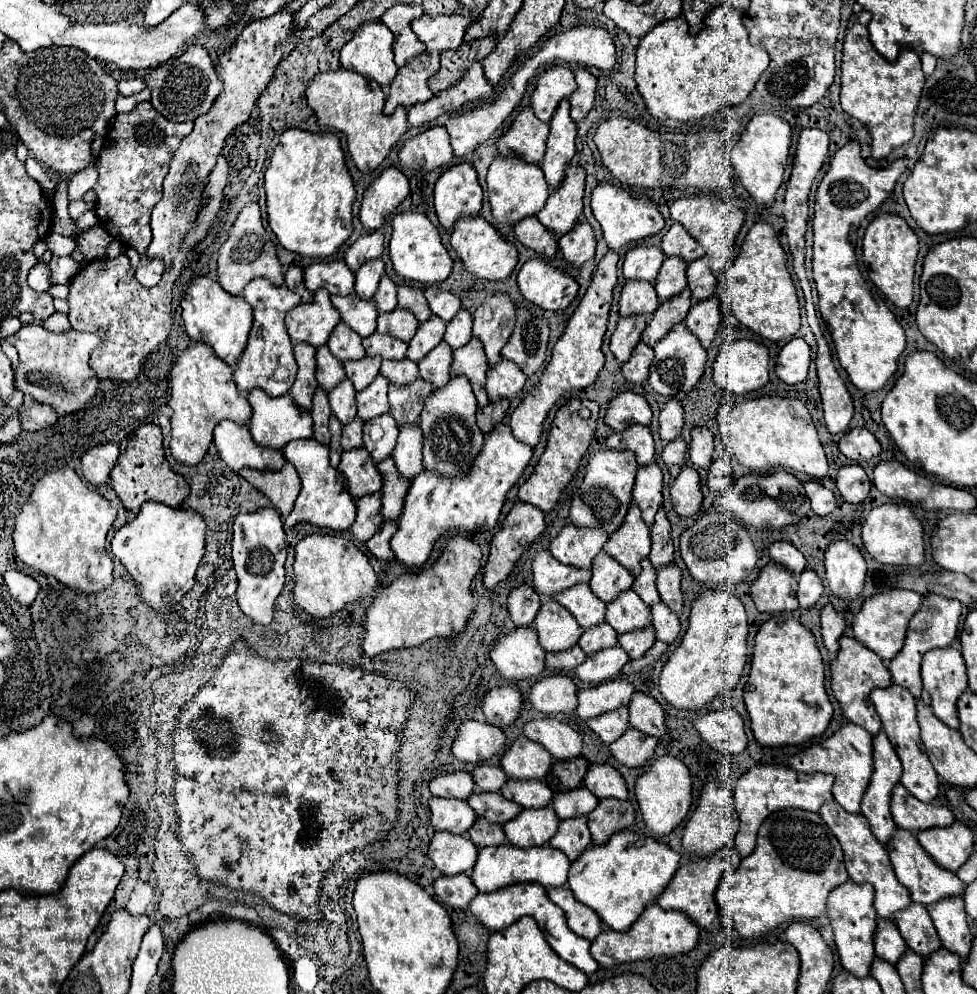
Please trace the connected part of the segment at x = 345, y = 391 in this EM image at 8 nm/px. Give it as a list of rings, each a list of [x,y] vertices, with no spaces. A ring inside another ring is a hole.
[[[345,378],[339,386],[335,386],[333,392],[329,392],[329,402],[331,402],[333,416],[335,416],[343,426],[355,420],[355,416],[357,416],[357,406],[355,406],[355,388],[353,388],[351,380]]]

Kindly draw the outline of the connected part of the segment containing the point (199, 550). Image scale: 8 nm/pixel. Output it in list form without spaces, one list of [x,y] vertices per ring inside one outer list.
[[[147,502],[111,540],[111,554],[123,564],[129,576],[139,584],[143,604],[159,614],[171,614],[173,606],[195,584],[195,570],[203,558],[205,522],[197,512],[171,510],[159,502]]]

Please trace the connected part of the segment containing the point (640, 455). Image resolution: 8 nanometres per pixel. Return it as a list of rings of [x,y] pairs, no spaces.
[[[631,426],[625,432],[615,432],[607,438],[607,448],[611,450],[631,450],[637,456],[639,466],[647,466],[655,462],[655,448],[653,436],[647,426]]]

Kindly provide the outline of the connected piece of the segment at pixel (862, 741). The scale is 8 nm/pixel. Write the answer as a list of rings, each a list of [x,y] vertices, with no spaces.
[[[845,724],[839,728],[831,738],[811,744],[807,750],[795,754],[789,760],[789,766],[797,772],[825,772],[835,776],[833,784],[833,798],[847,810],[847,812],[859,812],[863,794],[869,786],[871,774],[873,774],[873,736],[863,730],[857,724]]]

